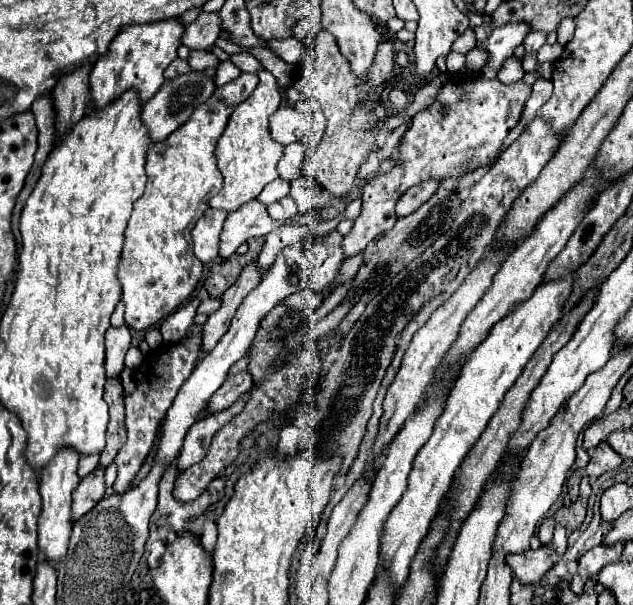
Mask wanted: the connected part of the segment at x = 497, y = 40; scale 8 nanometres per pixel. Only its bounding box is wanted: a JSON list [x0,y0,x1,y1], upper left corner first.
[476,23,528,79]

